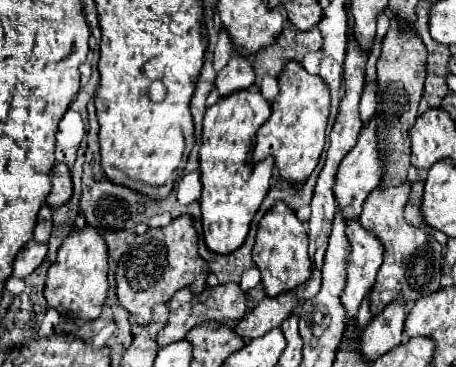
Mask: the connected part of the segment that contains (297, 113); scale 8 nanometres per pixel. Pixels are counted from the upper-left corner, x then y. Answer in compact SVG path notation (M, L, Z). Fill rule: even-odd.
M287 63L279 77L279 95L273 103L269 121L257 131L257 143L253 149L253 161L261 163L265 157L273 157L279 179L299 189L319 163L319 155L325 145L325 127L329 117L329 89L321 77L307 73L299 63Z

